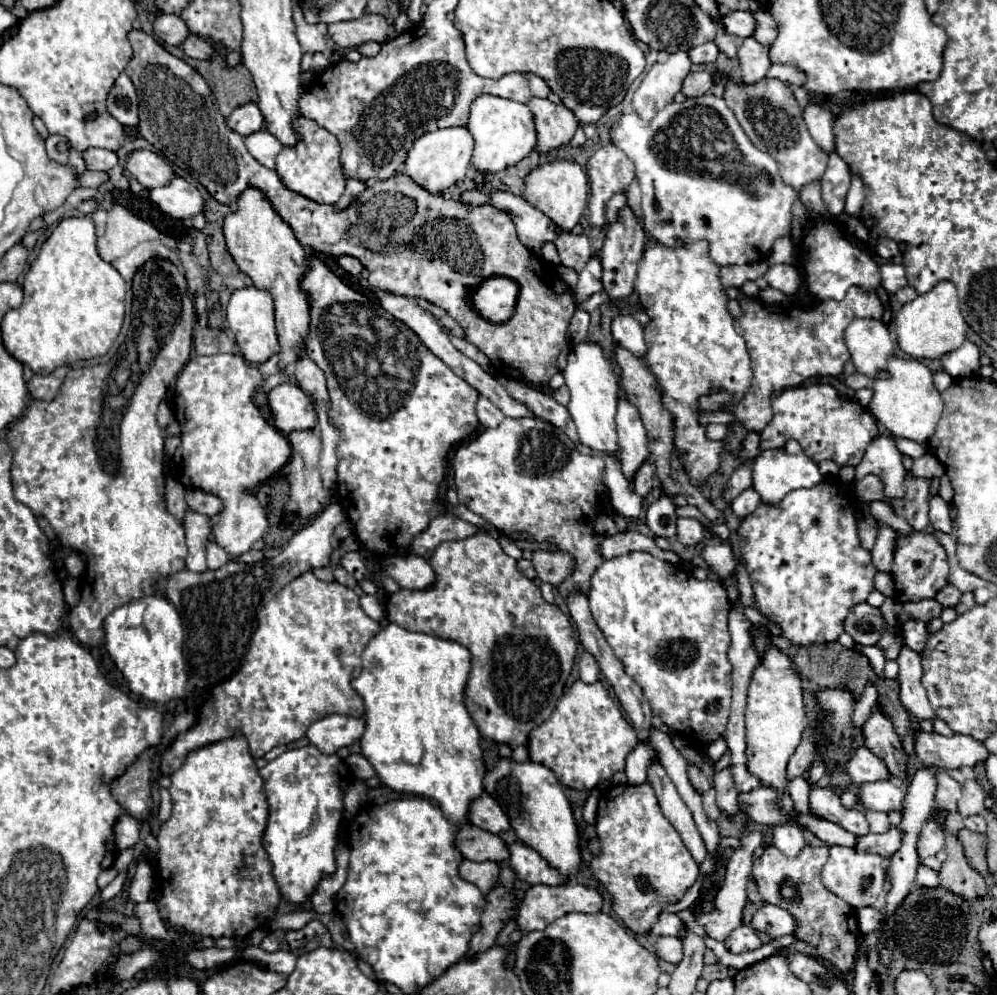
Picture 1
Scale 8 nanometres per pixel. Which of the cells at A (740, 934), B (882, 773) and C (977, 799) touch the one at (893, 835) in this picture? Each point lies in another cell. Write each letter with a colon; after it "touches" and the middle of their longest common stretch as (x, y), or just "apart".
A: apart
B: apart
C: apart

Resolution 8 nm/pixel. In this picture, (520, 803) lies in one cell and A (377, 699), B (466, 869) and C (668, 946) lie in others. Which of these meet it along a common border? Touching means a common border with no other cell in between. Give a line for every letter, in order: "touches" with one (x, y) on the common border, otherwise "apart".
A: touches (483, 779)
B: apart
C: apart

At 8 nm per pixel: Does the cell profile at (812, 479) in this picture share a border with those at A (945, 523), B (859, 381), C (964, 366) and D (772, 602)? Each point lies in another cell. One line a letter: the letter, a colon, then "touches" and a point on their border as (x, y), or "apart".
A: apart
B: apart
C: apart
D: touches (791, 491)

